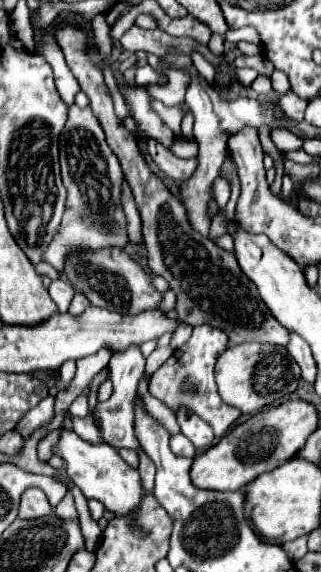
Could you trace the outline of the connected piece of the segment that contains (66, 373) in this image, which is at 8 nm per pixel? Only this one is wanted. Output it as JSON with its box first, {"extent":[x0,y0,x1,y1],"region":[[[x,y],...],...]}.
{"extent":[58,361,76,389],"region":[[[66,361],[60,367],[60,371],[58,371],[58,375],[60,375],[60,389],[66,389],[66,385],[74,379],[74,369],[76,369],[74,361]]]}

